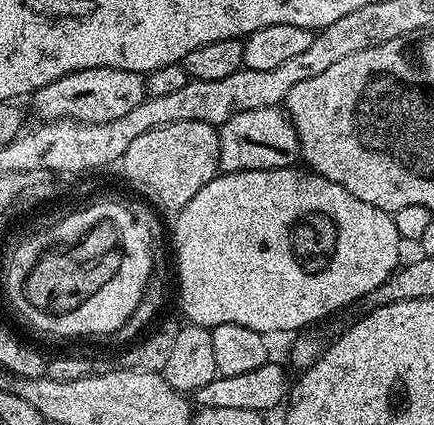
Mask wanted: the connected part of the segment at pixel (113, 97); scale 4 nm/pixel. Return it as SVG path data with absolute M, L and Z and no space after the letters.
M109 67L82 69L66 77L58 77L58 81L50 81L50 85L39 87L30 99L32 111L40 121L53 119L73 119L79 123L118 121L118 117L130 113L130 109L142 105L148 93L144 81L145 76L138 71Z

